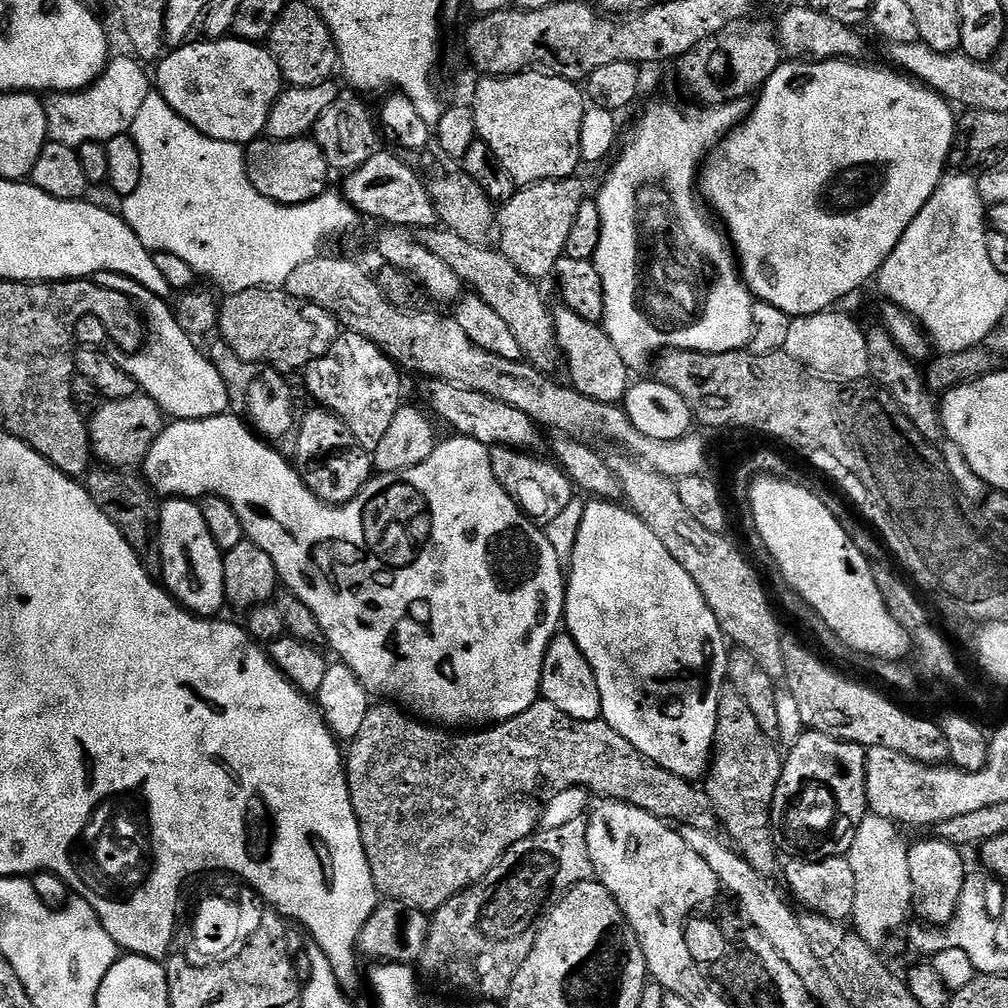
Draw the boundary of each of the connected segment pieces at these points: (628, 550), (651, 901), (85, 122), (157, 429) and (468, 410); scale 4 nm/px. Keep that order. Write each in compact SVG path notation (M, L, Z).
M597 499L584 509L584 517L580 523L574 554L570 561L570 571L566 576L564 598L563 623L566 628L568 624L568 632L572 635L573 641L564 634L558 634L550 642L544 655L540 696L554 706L558 706L558 710L562 710L562 714L575 720L599 720L602 717L611 728L618 730L618 734L622 734L622 738L626 738L626 742L630 742L630 746L634 746L634 750L638 750L648 760L678 774L683 780L696 782L699 781L699 776L701 779L707 773L714 755L718 706L721 696L726 691L724 680L727 681L728 678L730 648L724 631L718 626L718 618L714 618L710 606L706 606L706 598L702 598L702 590L698 590L694 578L691 578L682 566L678 566L678 560L654 535L654 530L650 530L650 526L646 526L646 522L642 522L642 518L635 516L627 507L619 508L620 506L616 502Z
M600 802L591 809L588 819L588 842L590 860L593 863L595 879L610 890L610 894L618 902L618 906L624 909L624 915L628 918L628 924L634 930L638 942L642 946L642 954L648 963L648 975L655 983L661 984L665 993L687 998L688 996L700 996L700 990L706 992L702 996L714 996L710 994L708 986L700 988L702 980L696 976L692 968L686 970L689 962L674 954L674 948L668 946L680 946L680 920L684 911L702 907L709 903L708 896L721 891L720 879L694 854L694 850L680 837L675 827L669 826L657 816L651 816L646 810L638 810L629 804L615 802Z
M113 55L104 73L89 88L84 88L81 92L58 92L49 95L44 100L49 141L53 144L65 144L78 150L83 144L104 144L113 140L115 136L125 135L138 117L142 102L146 101L150 93L150 76L149 73L148 76L144 73L144 69L146 69L145 65L131 55Z
M145 394L110 400L101 405L101 408L90 416L93 457L101 465L113 470L132 470L143 465L150 454L150 446L154 446L154 442L166 427L165 412L159 408L154 398Z
M429 379L424 388L424 396L432 407L431 415L437 421L452 427L451 431L458 436L474 438L474 442L482 442L489 450L502 447L514 448L518 452L540 454L545 451L545 433L536 421L530 418L530 414L522 414L514 406L506 406L506 402L498 402L498 398L490 398L490 394L478 394L478 390L466 390L457 384L451 384L445 380Z

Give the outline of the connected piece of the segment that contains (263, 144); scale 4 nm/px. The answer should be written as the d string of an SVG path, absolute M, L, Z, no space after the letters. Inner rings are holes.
M261 138L254 140L247 145L244 161L254 190L258 190L258 194L270 198L275 204L305 204L311 200L317 200L329 187L328 175L330 175L330 169L328 163L315 139L312 138L301 138L299 140Z

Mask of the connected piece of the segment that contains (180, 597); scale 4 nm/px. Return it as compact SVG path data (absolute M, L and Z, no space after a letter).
M168 498L160 504L160 572L165 589L175 598L177 604L184 605L189 612L201 618L216 618L221 615L220 607L225 607L224 599L224 553L210 538L206 530L206 518L202 518L199 503L187 498Z

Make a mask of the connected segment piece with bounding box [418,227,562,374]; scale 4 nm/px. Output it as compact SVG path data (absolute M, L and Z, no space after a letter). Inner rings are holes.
M446 227L425 228L419 233L418 239L425 244L465 285L468 284L473 293L486 302L488 312L497 312L510 326L514 338L518 338L521 357L527 363L533 364L540 372L555 373L556 363L562 360L562 353L556 341L556 324L552 320L552 308L544 301L540 293L541 285L522 274L495 247L466 242L458 238Z

